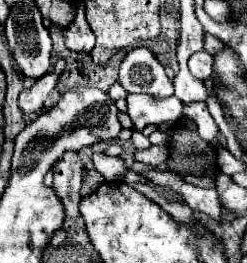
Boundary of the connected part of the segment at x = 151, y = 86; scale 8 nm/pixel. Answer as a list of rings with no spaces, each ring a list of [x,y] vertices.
[[[133,48],[127,52],[119,68],[119,84],[127,92],[137,94],[143,92],[161,98],[173,94],[173,80],[165,74],[165,68],[149,48]]]

